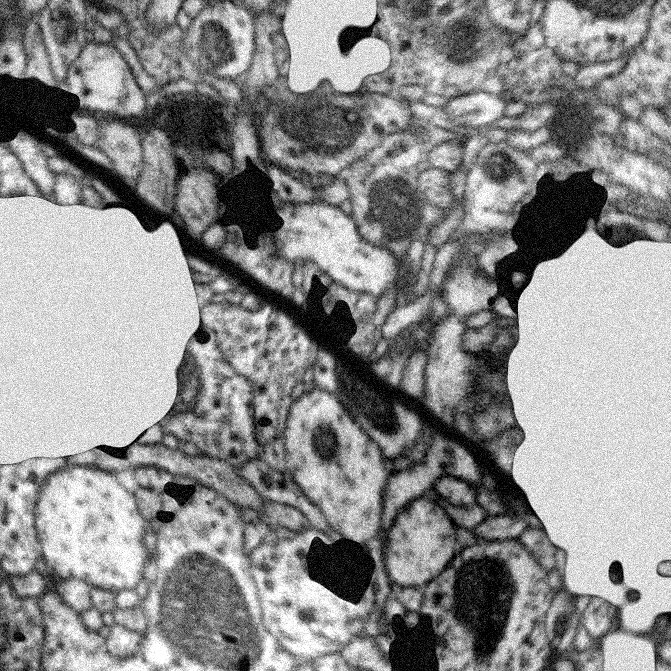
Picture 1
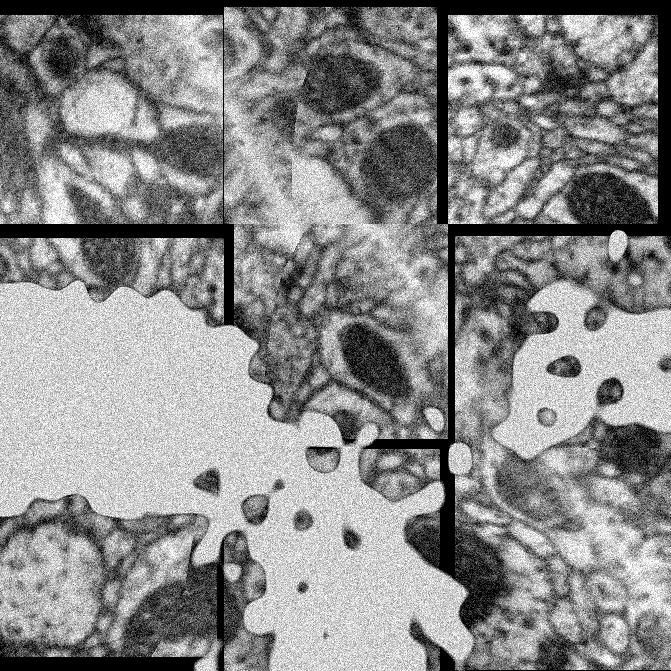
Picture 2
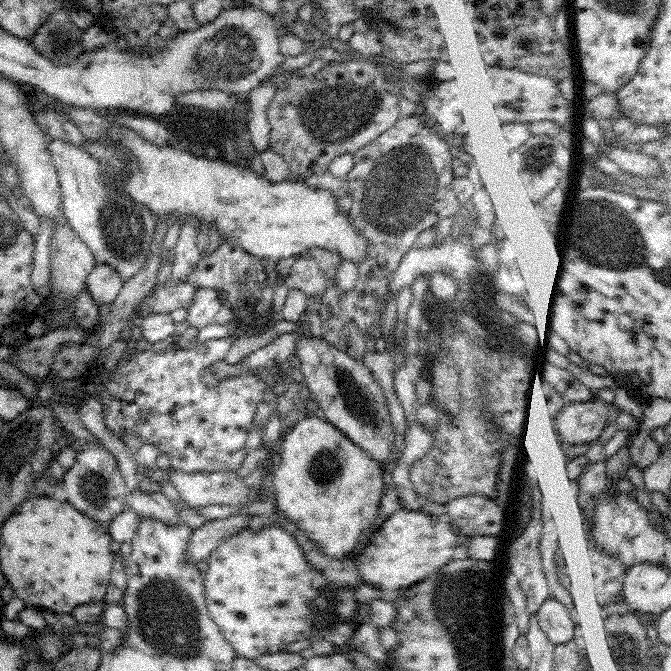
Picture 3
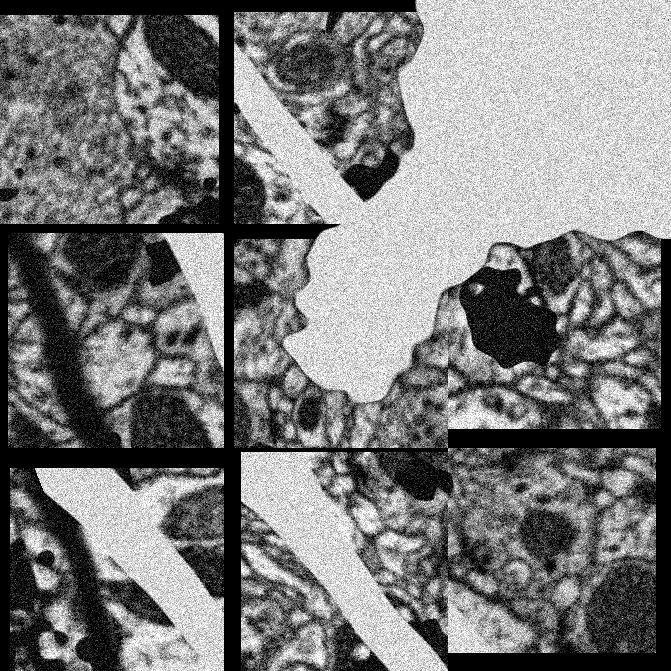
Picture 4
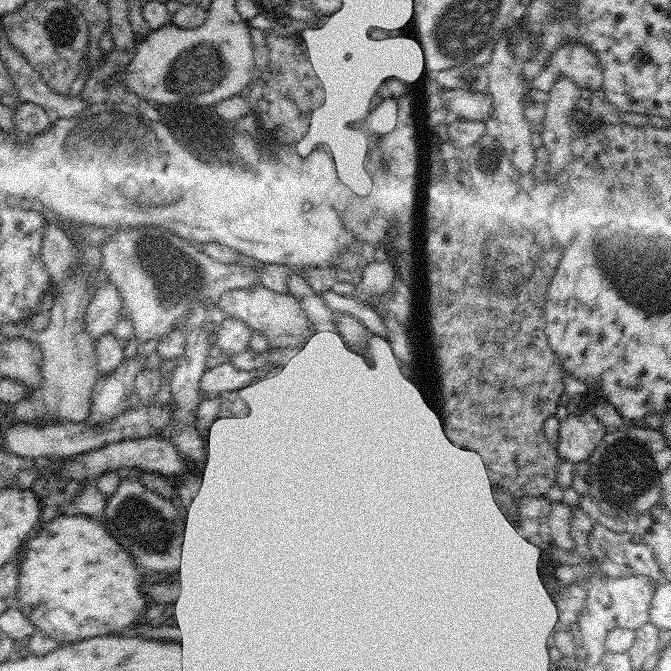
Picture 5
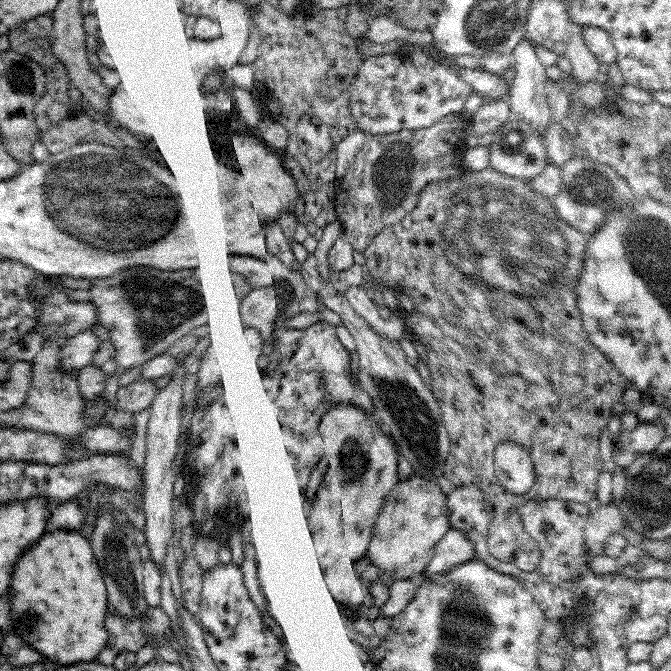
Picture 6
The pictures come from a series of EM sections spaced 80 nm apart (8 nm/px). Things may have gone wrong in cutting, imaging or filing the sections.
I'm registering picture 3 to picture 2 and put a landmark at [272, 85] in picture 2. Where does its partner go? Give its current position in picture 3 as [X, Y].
[297, 79]

